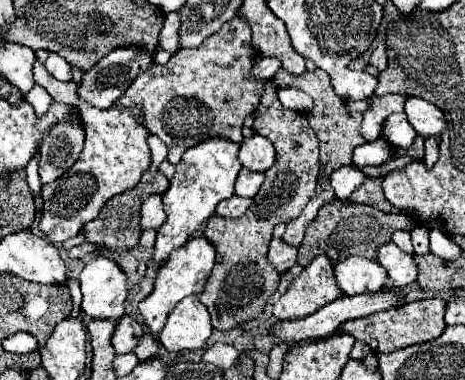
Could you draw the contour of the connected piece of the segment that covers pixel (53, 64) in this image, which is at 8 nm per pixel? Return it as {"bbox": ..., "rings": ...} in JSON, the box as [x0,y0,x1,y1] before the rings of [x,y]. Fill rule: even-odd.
{"bbox":[44,54,72,82],"rings":[[[50,54],[48,60],[44,62],[44,66],[46,66],[46,70],[48,70],[56,80],[64,80],[64,82],[72,80],[72,66],[70,66],[62,56]]]}

